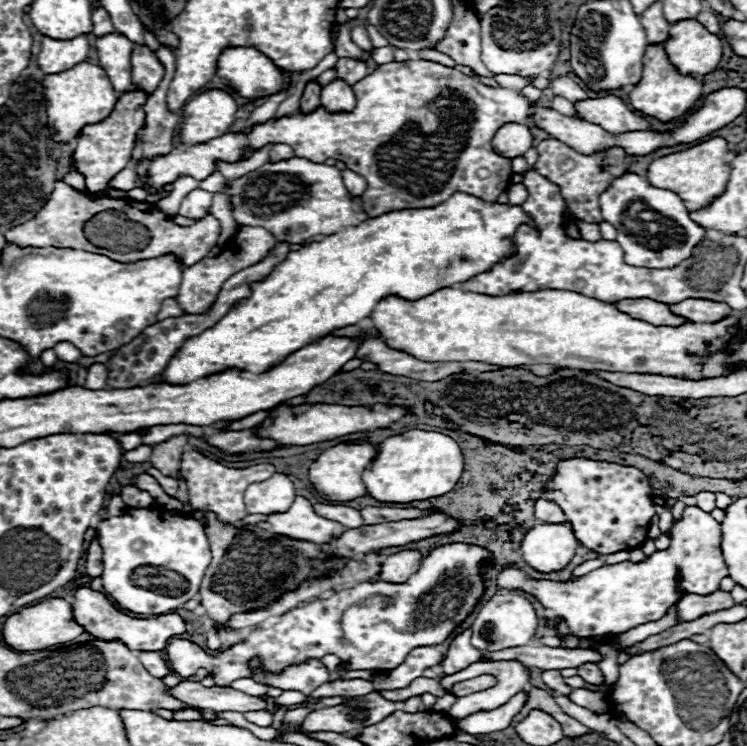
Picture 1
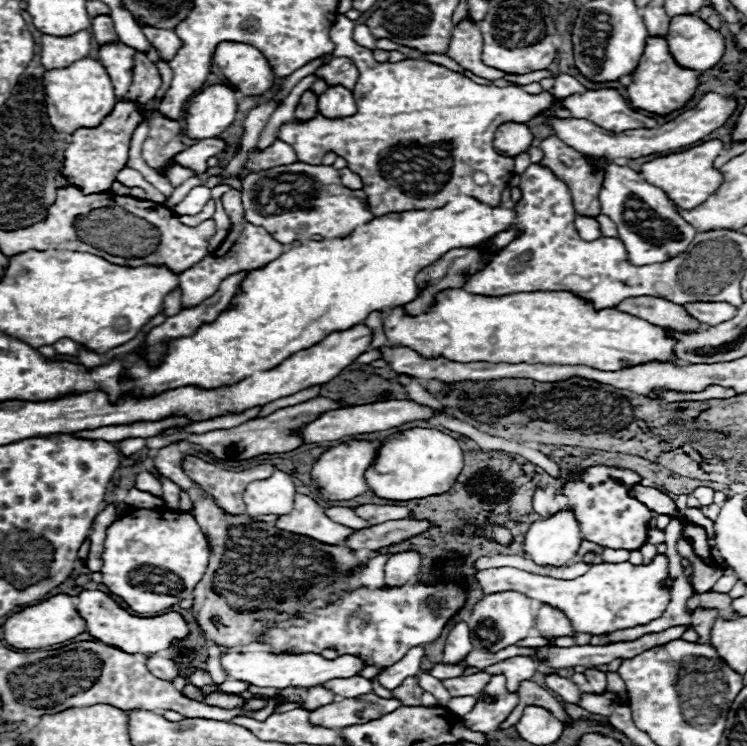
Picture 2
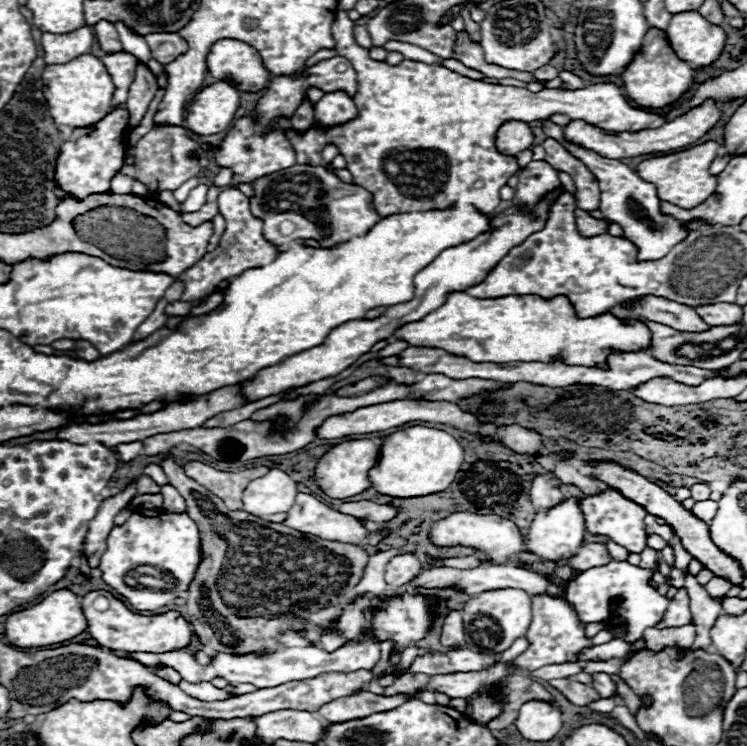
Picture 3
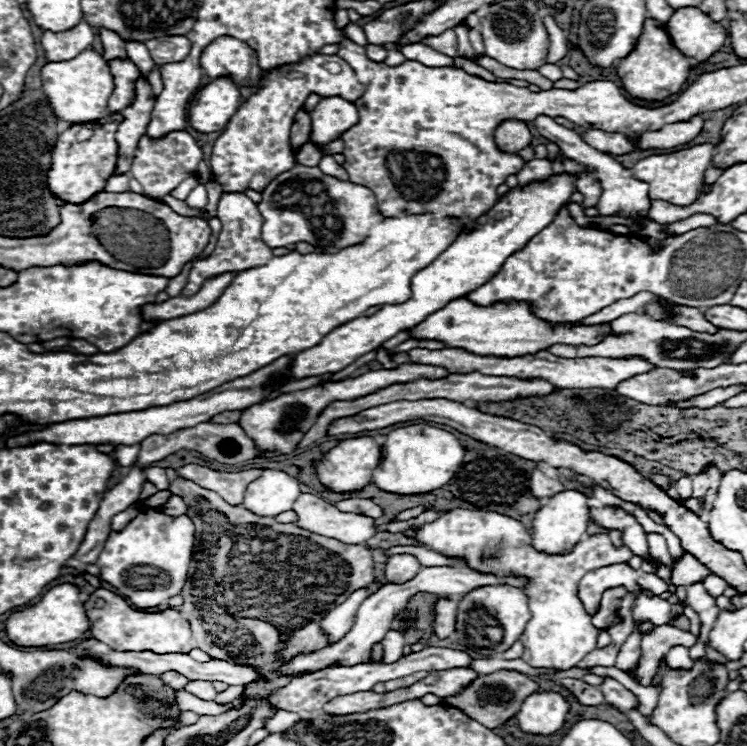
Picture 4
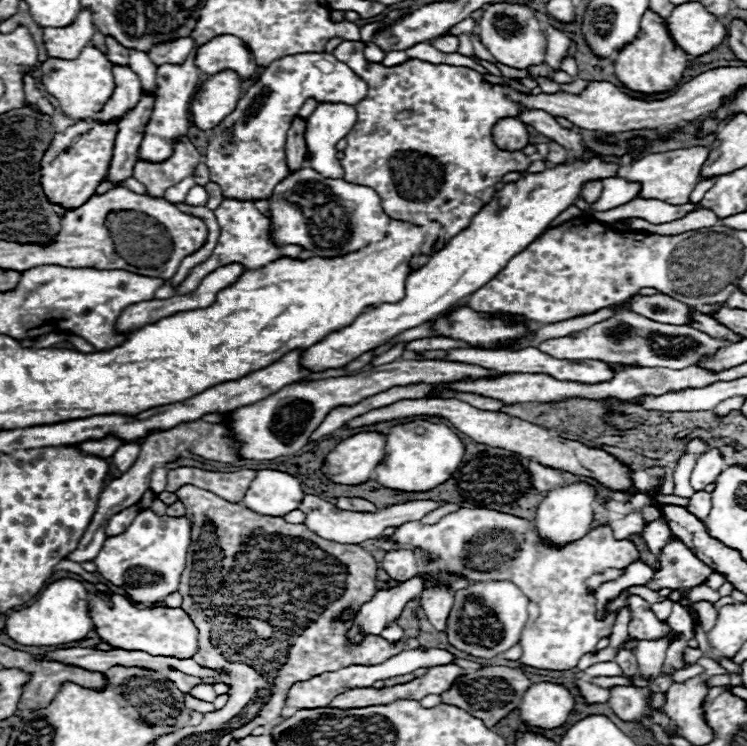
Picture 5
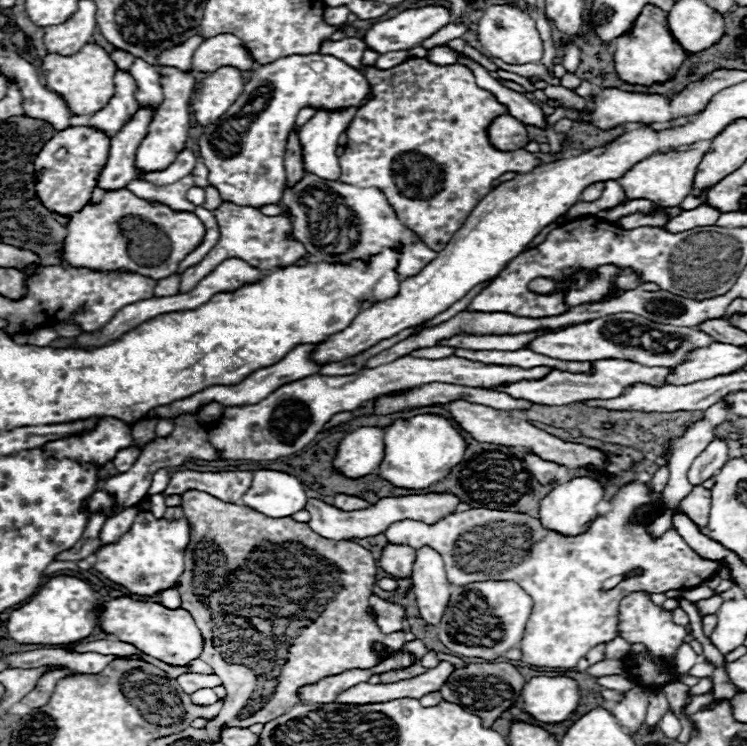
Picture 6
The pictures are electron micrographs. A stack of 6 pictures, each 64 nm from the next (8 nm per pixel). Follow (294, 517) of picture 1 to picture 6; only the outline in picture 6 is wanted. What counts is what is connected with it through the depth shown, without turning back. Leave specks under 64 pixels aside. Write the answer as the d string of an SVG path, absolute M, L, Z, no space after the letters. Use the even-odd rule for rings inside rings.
M422 494L422 496L402 496L402 498L382 498L366 510L344 512L338 510L318 498L310 498L306 502L306 510L310 512L310 528L324 538L330 540L354 540L354 538L370 538L383 533L392 523L402 520L420 520L426 524L438 522L444 514L452 514L460 500L452 494Z

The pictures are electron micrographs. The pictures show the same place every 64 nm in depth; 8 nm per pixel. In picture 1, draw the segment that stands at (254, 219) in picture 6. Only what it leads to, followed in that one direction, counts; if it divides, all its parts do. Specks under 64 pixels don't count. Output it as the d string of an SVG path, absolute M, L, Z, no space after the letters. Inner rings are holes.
M242 226L232 240L228 240L220 252L218 258L202 258L200 262L186 267L184 269L184 280L180 284L180 292L178 292L178 306L182 308L184 314L202 314L206 310L210 310L210 306L214 304L218 292L222 290L222 284L236 272L254 266L256 262L260 262L266 252L276 244L276 238L264 230L264 228L250 228L250 226Z

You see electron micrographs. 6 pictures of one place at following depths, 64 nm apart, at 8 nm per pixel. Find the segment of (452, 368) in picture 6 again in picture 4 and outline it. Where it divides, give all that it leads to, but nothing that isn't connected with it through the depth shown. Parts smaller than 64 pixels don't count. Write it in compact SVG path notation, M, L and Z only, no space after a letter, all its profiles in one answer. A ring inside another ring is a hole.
M402 364L398 366L398 370L376 370L376 372L368 372L362 374L358 378L346 378L340 382L330 382L326 386L312 386L306 390L298 390L298 392L290 392L290 394L282 394L276 400L264 402L264 404L254 404L250 406L242 418L240 424L244 426L246 434L250 438L256 440L256 444L260 448L270 450L268 456L276 456L276 454L288 454L296 448L296 444L300 442L302 434L314 424L316 416L320 414L320 410L330 404L332 400L354 400L360 396L366 396L370 392L376 392L378 388L386 388L390 384L404 384L404 382L412 382L418 378L442 378L448 376L448 372L444 368L436 368L436 366L422 366L422 364Z

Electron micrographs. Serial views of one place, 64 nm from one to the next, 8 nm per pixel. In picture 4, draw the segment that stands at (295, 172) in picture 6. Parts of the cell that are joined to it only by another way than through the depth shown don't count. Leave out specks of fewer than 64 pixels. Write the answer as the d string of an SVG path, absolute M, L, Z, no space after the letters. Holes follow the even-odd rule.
M300 108L296 112L296 118L292 122L292 132L290 132L290 142L292 142L292 148L294 152L298 152L298 148L310 138L310 114Z

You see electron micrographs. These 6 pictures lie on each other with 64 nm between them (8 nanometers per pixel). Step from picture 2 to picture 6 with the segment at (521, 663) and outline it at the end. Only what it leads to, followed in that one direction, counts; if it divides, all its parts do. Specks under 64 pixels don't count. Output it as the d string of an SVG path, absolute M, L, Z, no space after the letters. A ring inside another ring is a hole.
M638 484L624 486L614 498L612 498L612 510L606 514L600 514L590 528L574 538L564 538L556 532L544 530L540 526L538 518L532 518L528 514L518 512L502 512L502 510L490 510L490 508L472 508L466 512L454 512L450 516L444 516L438 520L438 524L424 524L414 520L402 520L392 524L384 534L392 544L410 544L412 548L430 546L434 548L446 566L446 576L452 584L470 584L472 580L514 580L520 584L522 590L528 592L528 596L534 600L534 608L530 612L530 620L526 624L526 632L520 644L522 650L522 662L538 668L574 668L582 656L588 654L590 648L594 648L600 642L610 642L616 636L618 626L618 606L624 596L628 596L634 590L642 592L666 592L666 590L686 590L700 586L710 576L714 576L720 568L718 562L700 558L678 532L668 530L662 538L650 540L650 536L644 532L644 526L628 524L628 518L632 510L640 504L652 502L652 496L648 496L650 490ZM642 568L644 576L624 580L610 592L602 592L602 580L624 574L628 570Z

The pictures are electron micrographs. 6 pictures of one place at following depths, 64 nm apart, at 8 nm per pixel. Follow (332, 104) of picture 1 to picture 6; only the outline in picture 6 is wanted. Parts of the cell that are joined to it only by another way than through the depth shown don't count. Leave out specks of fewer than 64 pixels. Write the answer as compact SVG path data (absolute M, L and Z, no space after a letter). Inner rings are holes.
M358 106L338 112L316 110L316 114L300 128L304 170L324 180L338 180L340 164L336 156L338 138L348 130Z

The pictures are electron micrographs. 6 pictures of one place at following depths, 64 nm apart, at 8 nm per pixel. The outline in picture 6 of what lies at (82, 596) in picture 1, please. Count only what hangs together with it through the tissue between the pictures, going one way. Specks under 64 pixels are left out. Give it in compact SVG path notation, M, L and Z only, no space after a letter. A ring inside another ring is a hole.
M120 596L110 602L102 602L98 620L100 620L102 632L112 634L120 642L132 644L140 652L144 652L156 660L162 660L166 664L184 666L184 664L192 662L194 658L198 658L202 652L202 646L204 646L202 634L194 622L194 618L182 608L170 610L156 602L138 602L128 596Z

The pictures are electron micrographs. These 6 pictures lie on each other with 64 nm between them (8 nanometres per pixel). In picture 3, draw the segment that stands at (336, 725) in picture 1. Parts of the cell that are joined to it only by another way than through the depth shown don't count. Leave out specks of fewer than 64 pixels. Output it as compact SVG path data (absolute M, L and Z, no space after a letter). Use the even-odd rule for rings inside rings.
M358 692L352 696L344 696L342 700L332 700L330 704L324 704L318 714L328 722L336 724L342 720L358 720L362 716L370 716L374 712L386 712L402 706L406 702L406 696L378 696L372 692Z

